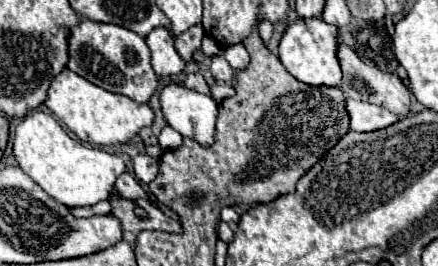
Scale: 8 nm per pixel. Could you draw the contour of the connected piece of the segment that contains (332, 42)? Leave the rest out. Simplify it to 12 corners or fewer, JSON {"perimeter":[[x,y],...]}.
{"perimeter":[[320,17],[286,27],[278,57],[298,81],[340,85],[340,33]]}

